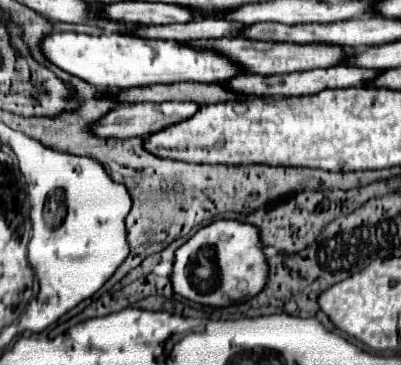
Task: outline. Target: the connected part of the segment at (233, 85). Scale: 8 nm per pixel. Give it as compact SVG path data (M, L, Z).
M335 65L327 69L311 69L311 71L299 71L299 73L287 73L287 75L235 75L229 81L223 83L233 93L239 95L281 95L281 97L299 97L299 95L315 95L317 91L323 89L343 89L343 87L359 87L367 83L369 79L375 79L379 71L359 71L357 67L345 67L345 65Z

